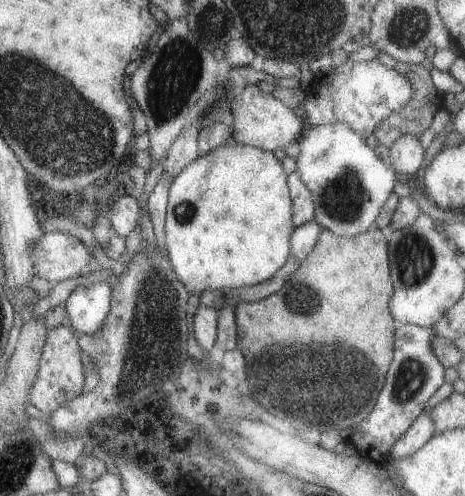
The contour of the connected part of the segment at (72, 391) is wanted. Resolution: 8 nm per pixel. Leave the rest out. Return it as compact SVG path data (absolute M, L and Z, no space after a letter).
M65 325L47 330L37 379L28 393L27 402L50 416L58 407L74 400L83 391L84 373L79 336Z

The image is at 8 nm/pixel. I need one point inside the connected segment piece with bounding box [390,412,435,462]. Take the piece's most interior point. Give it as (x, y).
(422, 430)

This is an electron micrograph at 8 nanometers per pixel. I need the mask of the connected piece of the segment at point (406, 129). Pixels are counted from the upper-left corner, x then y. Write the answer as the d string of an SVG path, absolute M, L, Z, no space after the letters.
M397 62L395 69L410 81L413 93L409 102L405 104L405 107L402 107L399 111L390 113L374 129L374 138L378 140L380 145L386 146L386 148L389 148L402 135L414 135L418 137L429 127L432 120L432 109L435 109L435 94L437 93L433 87L430 72L423 65L409 65L405 62Z

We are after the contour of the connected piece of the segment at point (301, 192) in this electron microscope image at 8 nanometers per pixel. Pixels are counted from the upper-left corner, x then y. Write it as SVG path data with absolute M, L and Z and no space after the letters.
M296 171L287 175L287 185L292 201L292 224L294 228L298 228L313 219L314 199Z

